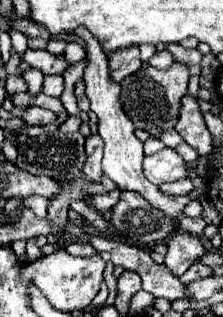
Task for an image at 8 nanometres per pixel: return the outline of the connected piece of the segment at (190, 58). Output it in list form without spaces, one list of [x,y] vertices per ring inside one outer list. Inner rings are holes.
[[[167,45],[167,51],[175,57],[175,61],[181,61],[185,67],[195,67],[197,65],[197,75],[199,75],[199,61],[201,61],[201,53],[197,49],[185,49],[181,45]]]

